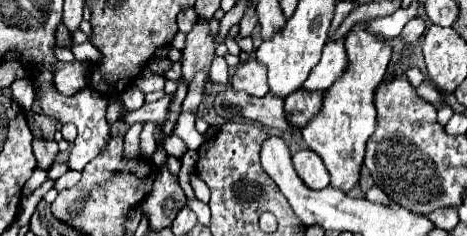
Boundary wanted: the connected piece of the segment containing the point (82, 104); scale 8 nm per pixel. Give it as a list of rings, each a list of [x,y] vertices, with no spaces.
[[[55,88],[43,98],[39,100],[41,102],[41,110],[51,116],[51,118],[57,118],[59,122],[73,122],[79,130],[75,142],[73,142],[73,148],[71,148],[71,156],[69,156],[69,168],[71,170],[83,170],[97,154],[101,154],[105,150],[105,146],[109,144],[111,140],[111,126],[105,118],[105,112],[107,112],[107,98],[93,90],[93,88],[83,88],[79,90],[77,94],[65,98],[63,94],[59,94]]]

